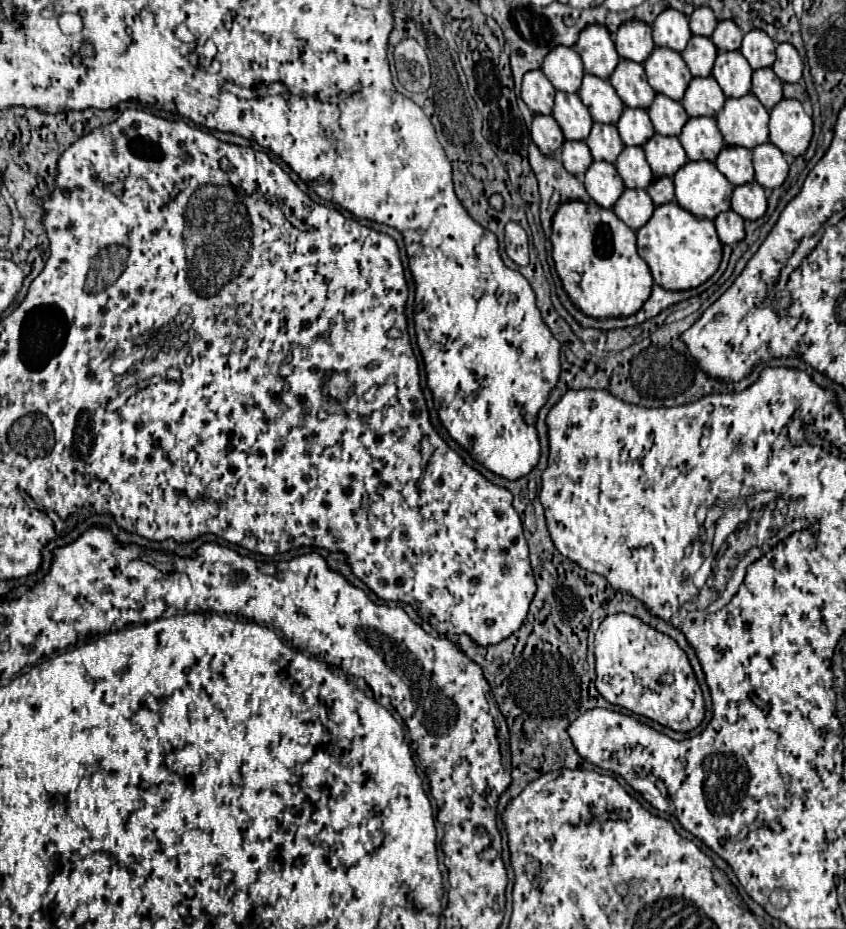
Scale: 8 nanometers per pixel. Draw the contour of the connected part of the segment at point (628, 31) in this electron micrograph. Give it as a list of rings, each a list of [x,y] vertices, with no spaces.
[[[638,21],[624,23],[616,33],[616,51],[622,59],[644,63],[650,57],[650,51],[654,51],[650,25]]]

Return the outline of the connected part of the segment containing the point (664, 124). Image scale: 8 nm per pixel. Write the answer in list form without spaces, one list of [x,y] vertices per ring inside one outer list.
[[[656,95],[654,103],[648,109],[650,121],[656,129],[656,133],[666,135],[666,137],[678,137],[686,121],[690,119],[684,111],[684,107],[678,101],[668,99],[666,95]]]

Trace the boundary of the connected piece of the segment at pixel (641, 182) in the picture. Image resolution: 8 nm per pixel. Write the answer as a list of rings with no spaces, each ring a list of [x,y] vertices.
[[[624,147],[616,159],[616,169],[628,189],[646,189],[654,181],[642,147]]]

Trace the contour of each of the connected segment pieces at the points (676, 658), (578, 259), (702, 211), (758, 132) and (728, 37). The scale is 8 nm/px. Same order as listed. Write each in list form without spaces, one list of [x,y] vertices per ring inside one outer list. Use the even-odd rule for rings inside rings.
[[[616,613],[608,615],[598,631],[594,641],[594,655],[596,655],[596,689],[598,693],[612,705],[624,707],[640,717],[648,717],[664,727],[670,727],[678,733],[688,733],[696,729],[704,719],[704,697],[698,687],[698,681],[694,677],[694,671],[688,663],[686,653],[664,633],[658,633],[656,629],[642,623],[638,617],[632,617],[628,613]],[[662,673],[674,675],[674,681],[670,685],[660,685],[658,677]]]
[[[594,201],[562,203],[562,207],[556,211],[552,219],[550,241],[552,241],[552,259],[564,285],[564,291],[584,315],[594,319],[626,319],[638,313],[642,305],[648,301],[654,287],[650,267],[638,255],[636,233],[628,225],[624,225],[624,221],[620,221],[612,209],[602,209]]]
[[[688,161],[674,175],[674,187],[676,187],[676,203],[698,219],[716,219],[722,211],[730,209],[730,191],[734,191],[734,187],[710,161]]]
[[[752,93],[740,99],[726,99],[722,111],[716,115],[724,141],[746,149],[768,143],[768,119],[768,111]]]
[[[722,21],[712,33],[712,43],[718,47],[718,51],[738,51],[742,43],[742,31],[734,21]]]

